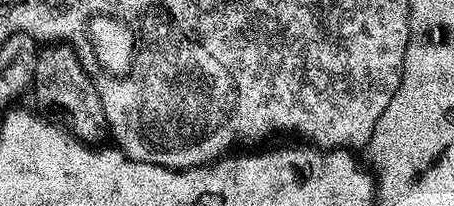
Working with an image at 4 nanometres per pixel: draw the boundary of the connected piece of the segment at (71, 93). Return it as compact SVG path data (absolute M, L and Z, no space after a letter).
M45 45L37 52L31 96L37 102L36 110L42 116L69 131L81 143L101 145L110 138L107 113L99 101L99 89L85 71L82 56L67 45Z

